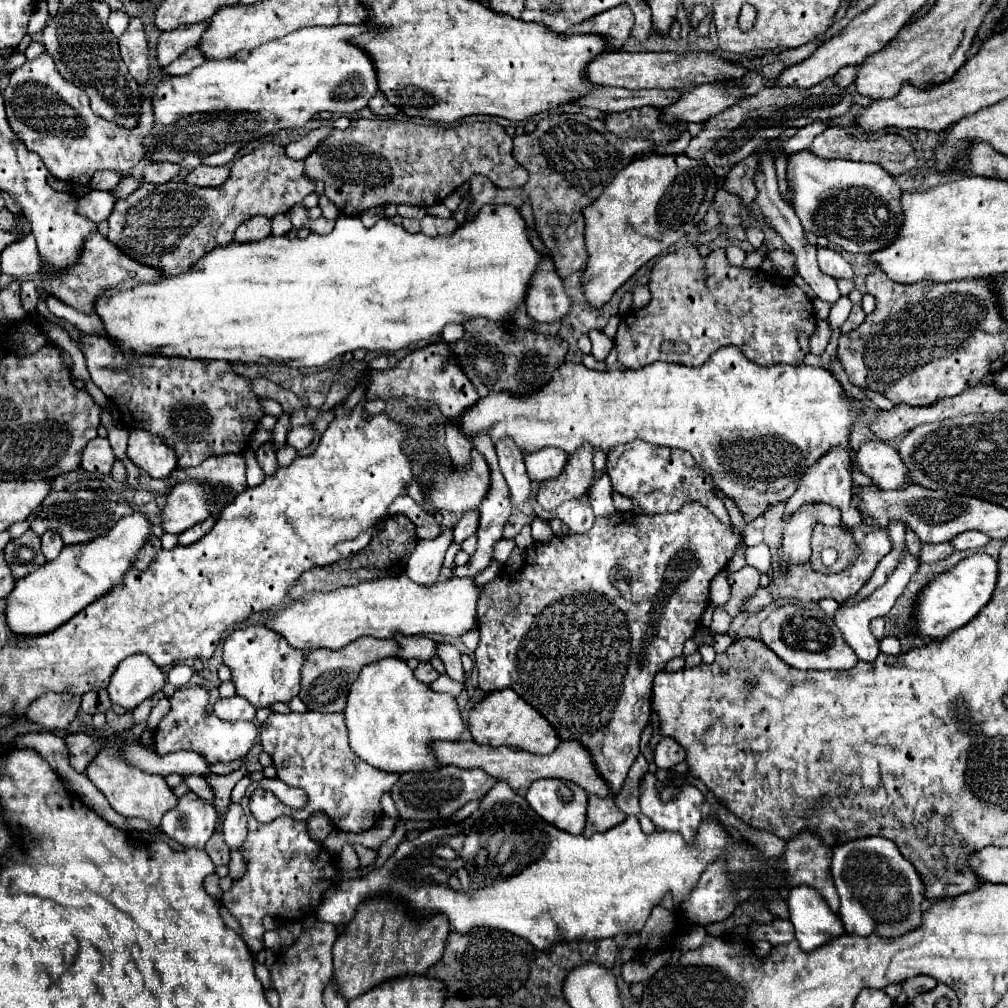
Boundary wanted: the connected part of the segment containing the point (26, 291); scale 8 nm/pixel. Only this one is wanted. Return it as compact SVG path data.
M21 282L21 304L27 312L33 312L39 302L39 292L33 282Z

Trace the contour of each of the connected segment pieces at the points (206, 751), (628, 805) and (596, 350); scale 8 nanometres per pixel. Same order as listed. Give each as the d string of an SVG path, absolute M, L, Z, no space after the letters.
M187 686L177 690L171 698L171 710L167 716L161 718L157 730L155 730L155 746L157 754L169 754L169 752L179 752L179 750L193 750L199 752L209 760L209 764L217 762L231 762L237 758L245 758L247 752L251 750L255 738L257 738L257 728L253 722L227 722L217 718L213 712L207 712L209 706L209 690L205 686Z
M639 754L627 774L627 780L621 792L615 796L615 804L627 816L639 816L639 780L645 772L647 772L647 760L643 754Z
M591 330L589 332L591 344L593 344L593 358L595 360L605 360L605 356L611 352L613 348L613 340L609 336L605 336L601 330Z

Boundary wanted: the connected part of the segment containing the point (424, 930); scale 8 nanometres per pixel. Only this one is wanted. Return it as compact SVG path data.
M367 900L333 944L333 980L337 994L349 1002L387 980L407 974L425 974L441 960L449 930L451 926L441 914L431 916L431 920L413 920L395 900Z

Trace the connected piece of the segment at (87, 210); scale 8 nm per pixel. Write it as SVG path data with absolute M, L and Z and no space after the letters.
M91 190L85 198L79 200L79 214L91 218L93 222L103 222L109 218L111 208L115 206L117 198L109 190Z

